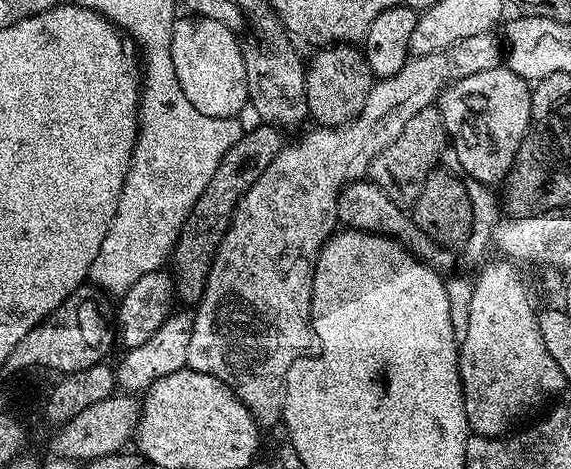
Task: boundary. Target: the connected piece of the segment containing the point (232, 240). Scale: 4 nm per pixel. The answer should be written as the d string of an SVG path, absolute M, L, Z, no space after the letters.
M490 32L477 34L476 36L464 36L464 40L456 40L456 44L452 44L448 48L440 48L440 52L428 52L427 54L411 57L404 64L404 68L400 68L400 72L375 81L373 88L368 92L368 100L364 100L364 108L360 108L360 112L347 126L318 126L314 128L311 134L304 135L299 142L294 142L291 146L290 143L283 145L282 150L272 160L272 164L268 164L268 168L264 168L260 180L256 180L256 184L252 184L244 192L234 210L234 217L230 222L230 227L227 229L214 254L214 258L210 262L206 287L203 290L202 298L199 299L196 309L193 311L192 340L188 340L188 360L186 365L189 369L211 374L219 378L220 381L228 383L230 389L234 391L234 395L246 405L248 412L252 412L252 416L258 421L259 427L266 428L266 426L274 425L277 427L281 423L282 413L284 412L284 392L286 391L288 368L292 368L294 361L303 357L309 351L306 349L309 348L310 342L312 343L310 301L312 300L312 284L314 283L314 265L324 248L324 244L332 237L336 227L339 225L338 191L348 185L349 182L365 179L372 160L376 156L380 156L380 152L384 152L384 148L388 148L388 144L392 144L392 140L396 140L396 136L400 136L400 132L404 129L404 124L408 124L408 120L412 120L412 116L416 116L416 112L424 112L424 108L435 105L439 95L442 94L446 87L451 86L456 80L462 80L464 76L476 76L476 72L495 69L500 62L500 42L499 39L497 42L493 38L494 36Z

